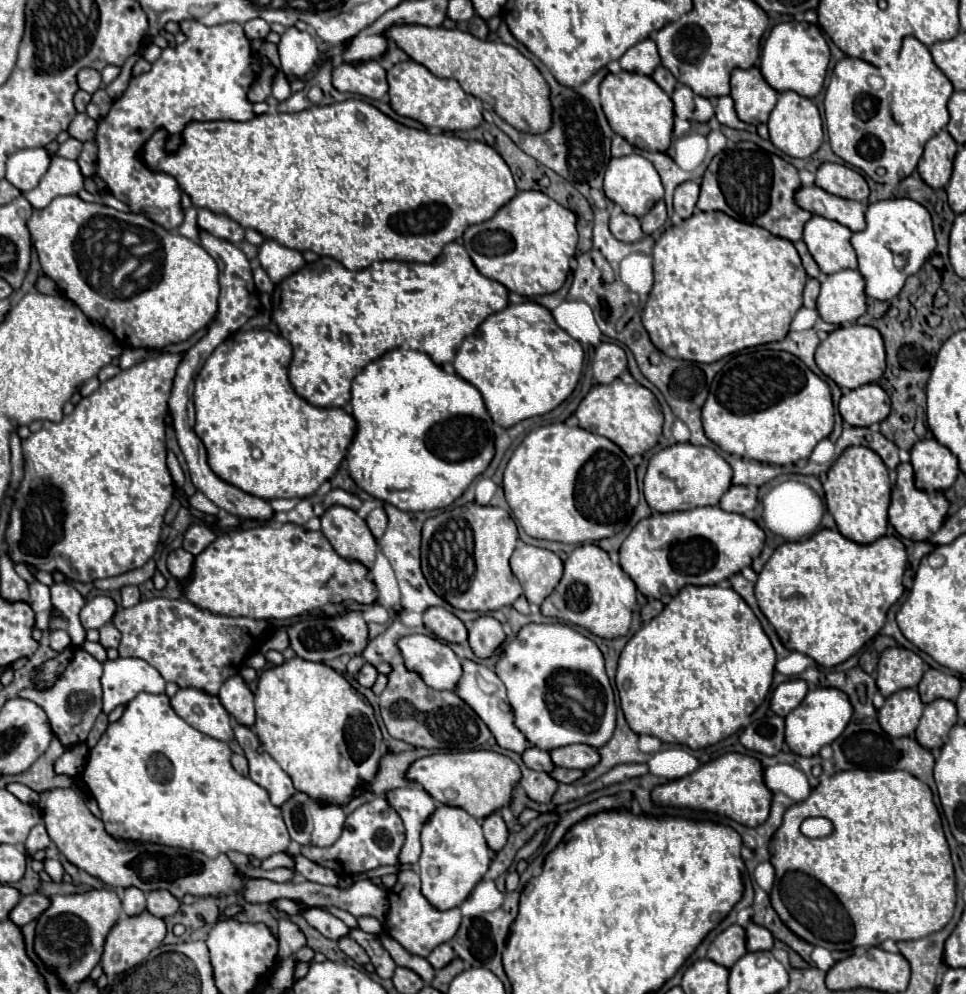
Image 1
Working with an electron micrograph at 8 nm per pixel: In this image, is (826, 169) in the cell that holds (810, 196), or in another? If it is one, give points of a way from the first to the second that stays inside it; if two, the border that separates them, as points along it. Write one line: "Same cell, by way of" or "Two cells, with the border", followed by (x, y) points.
Two cells, with the border (815, 184), (815, 187), (820, 187), (827, 191), (827, 193), (831, 193), (831, 195), (866, 204)

